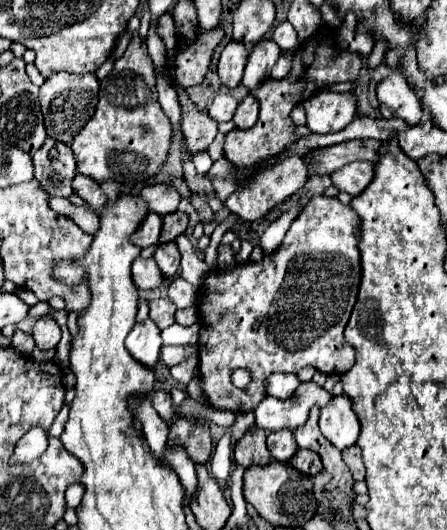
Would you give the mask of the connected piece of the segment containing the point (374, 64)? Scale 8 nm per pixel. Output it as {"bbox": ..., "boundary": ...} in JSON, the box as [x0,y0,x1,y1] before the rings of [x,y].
{"bbox":[366,40,386,72],"boundary":[[[378,40],[378,42],[374,44],[374,50],[372,50],[372,54],[366,58],[366,66],[368,66],[368,72],[376,70],[376,68],[382,64],[382,56],[384,56],[384,50],[386,50],[386,44],[384,44],[384,40]]]}

